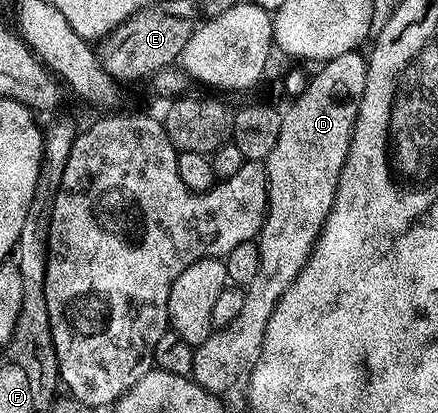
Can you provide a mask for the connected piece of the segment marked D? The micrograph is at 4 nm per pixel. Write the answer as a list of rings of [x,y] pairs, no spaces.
[[[357,51],[338,55],[324,62],[318,68],[321,70],[306,80],[305,89],[292,98],[293,106],[284,110],[275,151],[271,151],[271,155],[263,163],[269,203],[265,206],[265,221],[261,225],[261,232],[255,238],[259,247],[259,275],[255,275],[255,283],[245,289],[245,306],[239,319],[235,319],[235,323],[227,329],[214,331],[193,350],[191,376],[208,393],[225,395],[241,376],[246,376],[245,368],[248,365],[253,367],[260,362],[263,339],[267,335],[267,323],[271,323],[271,315],[277,304],[292,287],[293,281],[301,274],[309,256],[313,254],[313,247],[321,236],[321,228],[324,227],[327,215],[335,203],[339,175],[345,166],[347,151],[355,131],[355,121],[359,115],[359,103],[363,103],[363,87],[367,87],[368,66],[368,60]]]

